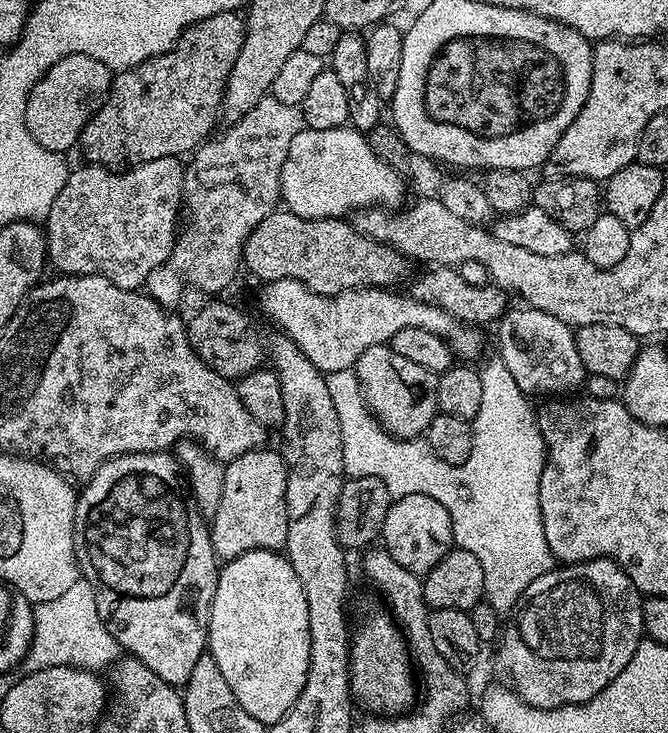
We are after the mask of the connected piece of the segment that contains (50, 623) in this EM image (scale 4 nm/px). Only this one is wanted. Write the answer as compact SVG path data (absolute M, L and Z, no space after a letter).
M78 578L66 594L35 605L34 634L32 644L28 648L26 664L29 669L49 668L50 666L70 666L101 670L121 659L120 643L110 634L110 630L102 622L96 605L96 595L87 580Z

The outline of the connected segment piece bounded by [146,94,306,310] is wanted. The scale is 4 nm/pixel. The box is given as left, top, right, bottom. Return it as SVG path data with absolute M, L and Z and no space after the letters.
M269 94L261 98L258 102L258 106L254 106L254 110L247 112L241 120L229 123L227 125L228 129L226 129L221 136L219 136L219 134L213 135L196 149L194 155L191 157L191 160L193 159L192 165L189 163L184 169L184 199L182 204L186 209L186 223L179 229L176 245L170 254L170 258L166 258L166 262L162 266L158 266L158 270L154 270L154 274L150 274L146 285L148 295L153 296L164 308L172 310L177 307L175 304L183 298L184 291L186 291L187 288L194 287L195 284L197 290L200 292L224 294L224 291L235 282L236 271L241 271L244 243L250 238L250 234L258 226L258 222L262 222L262 218L266 218L271 212L277 211L278 205L281 203L280 183L282 182L282 166L286 166L286 154L290 154L290 142L294 142L294 137L297 136L305 126L303 111L301 111L297 105L278 102L278 98L274 98Z

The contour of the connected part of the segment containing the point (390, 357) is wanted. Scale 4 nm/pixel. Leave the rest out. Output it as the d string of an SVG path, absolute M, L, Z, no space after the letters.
M375 344L358 358L354 371L368 411L376 417L380 427L399 440L423 437L430 422L438 415L436 406L437 373L422 370L415 362L402 358L388 344Z

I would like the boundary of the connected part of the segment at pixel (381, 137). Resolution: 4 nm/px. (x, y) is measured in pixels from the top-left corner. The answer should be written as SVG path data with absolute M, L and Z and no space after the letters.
M381 122L376 124L366 135L371 149L387 161L391 168L405 180L412 183L412 181L416 182L424 177L424 192L422 194L425 199L438 199L446 206L447 210L453 211L458 218L463 218L471 224L486 226L493 221L493 210L483 187L479 183L467 178L464 184L436 184L436 180L447 180L450 174L443 171L436 161L410 150L406 146L405 140L398 135L396 128L391 123Z

